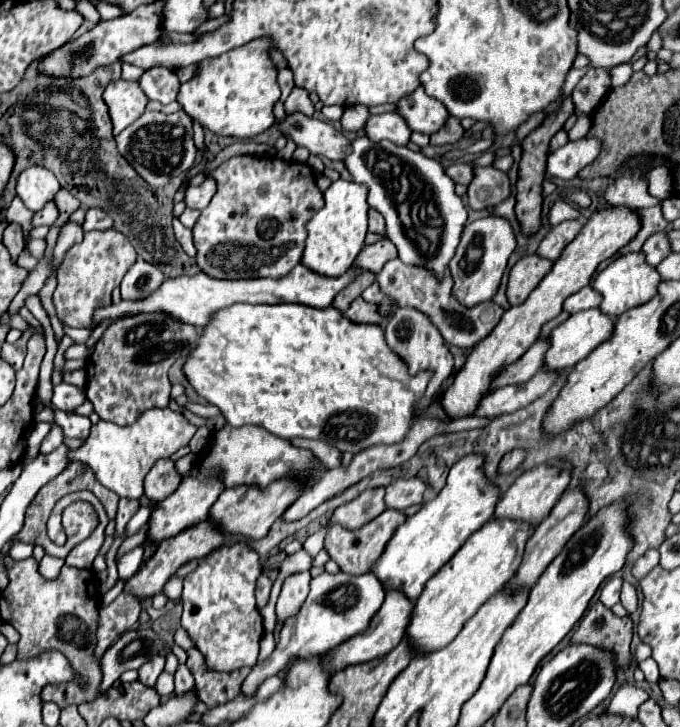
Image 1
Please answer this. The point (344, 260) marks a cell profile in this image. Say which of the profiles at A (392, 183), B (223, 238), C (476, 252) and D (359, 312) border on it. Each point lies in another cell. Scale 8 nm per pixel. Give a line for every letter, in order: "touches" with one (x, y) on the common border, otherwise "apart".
A: touches (366, 191)
B: touches (307, 223)
C: apart
D: apart

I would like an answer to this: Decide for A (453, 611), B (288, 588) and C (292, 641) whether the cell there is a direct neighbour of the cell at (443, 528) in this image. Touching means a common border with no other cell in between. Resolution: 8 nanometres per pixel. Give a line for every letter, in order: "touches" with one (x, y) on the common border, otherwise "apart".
A: touches (452, 557)
B: apart
C: touches (378, 580)

